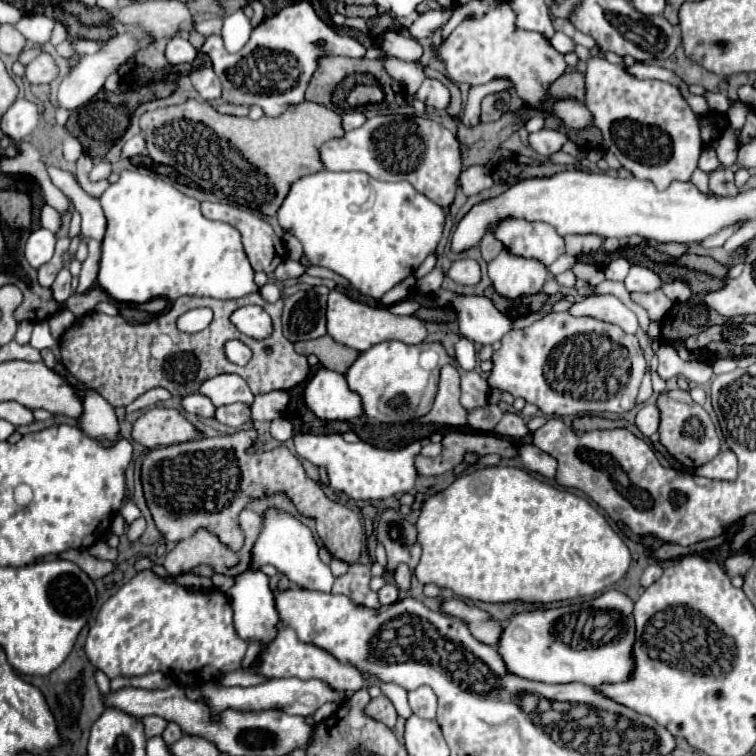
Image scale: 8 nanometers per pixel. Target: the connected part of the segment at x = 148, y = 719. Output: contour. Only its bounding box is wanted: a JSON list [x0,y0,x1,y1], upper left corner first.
[141,716,167,738]

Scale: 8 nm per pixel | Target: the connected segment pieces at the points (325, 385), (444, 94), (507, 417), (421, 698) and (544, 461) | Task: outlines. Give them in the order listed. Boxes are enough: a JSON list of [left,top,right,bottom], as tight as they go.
[[305,368,363,420],[417,80,449,110],[495,412,531,438],[409,686,437,718],[519,444,557,478]]

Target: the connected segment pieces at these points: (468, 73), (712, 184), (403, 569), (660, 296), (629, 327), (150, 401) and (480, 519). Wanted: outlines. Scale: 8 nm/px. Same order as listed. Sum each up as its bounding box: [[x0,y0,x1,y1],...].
[[437,4,593,130],[709,168,739,196],[395,564,411,592],[631,290,673,320],[569,296,639,334],[127,388,171,412],[415,466,631,604]]

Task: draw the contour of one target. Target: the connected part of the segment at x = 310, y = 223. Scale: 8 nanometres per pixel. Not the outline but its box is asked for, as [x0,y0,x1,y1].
[277,170,445,300]

